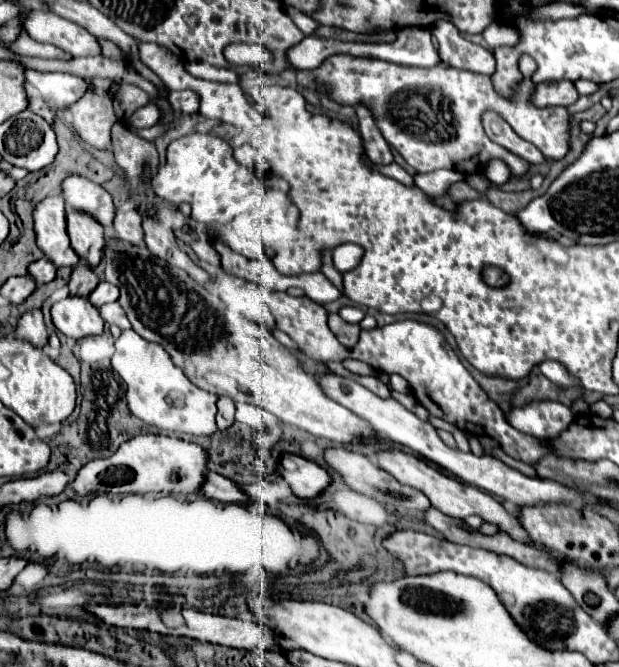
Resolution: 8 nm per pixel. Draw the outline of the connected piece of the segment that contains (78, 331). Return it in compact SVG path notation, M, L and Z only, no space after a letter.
M66 297L52 305L52 321L60 333L70 339L82 339L88 335L102 335L104 319L98 309L84 297Z

